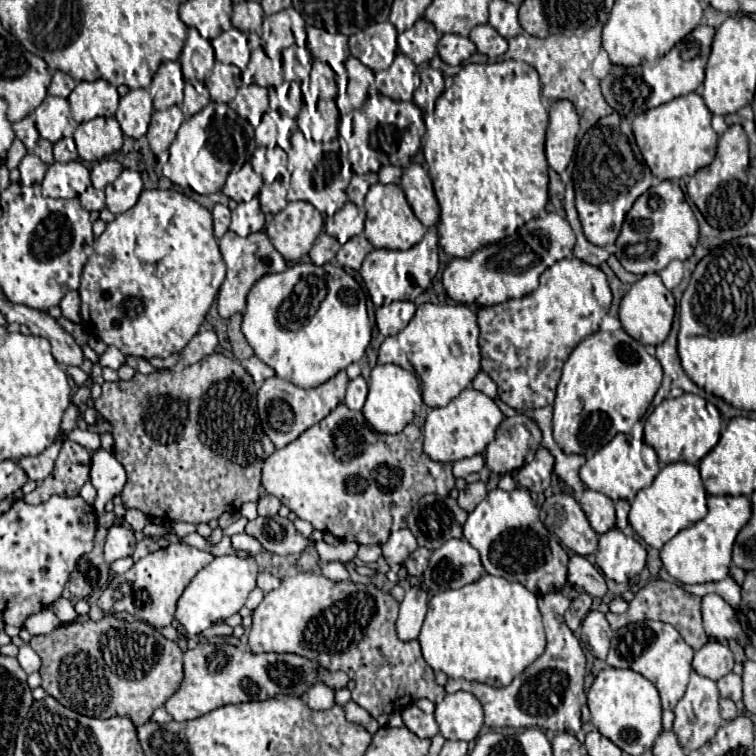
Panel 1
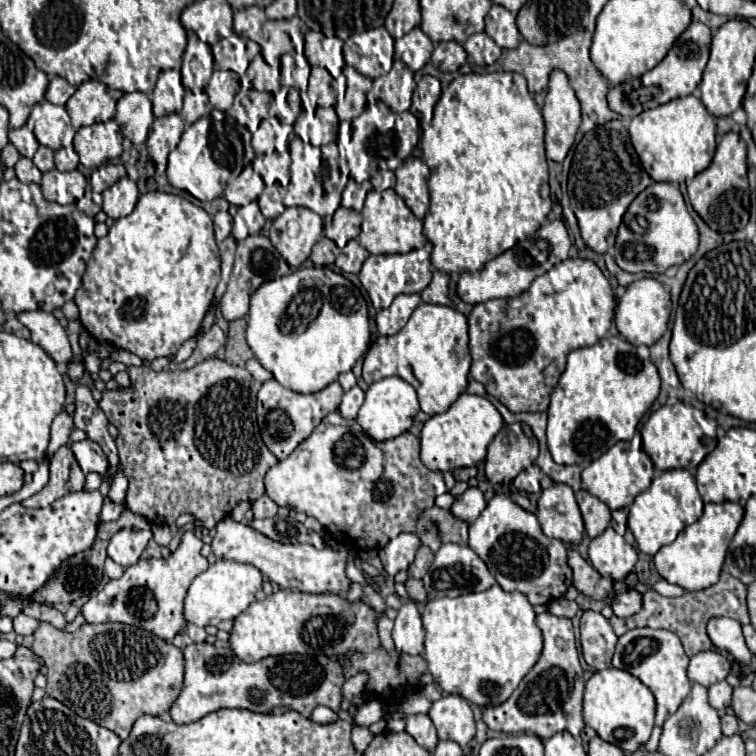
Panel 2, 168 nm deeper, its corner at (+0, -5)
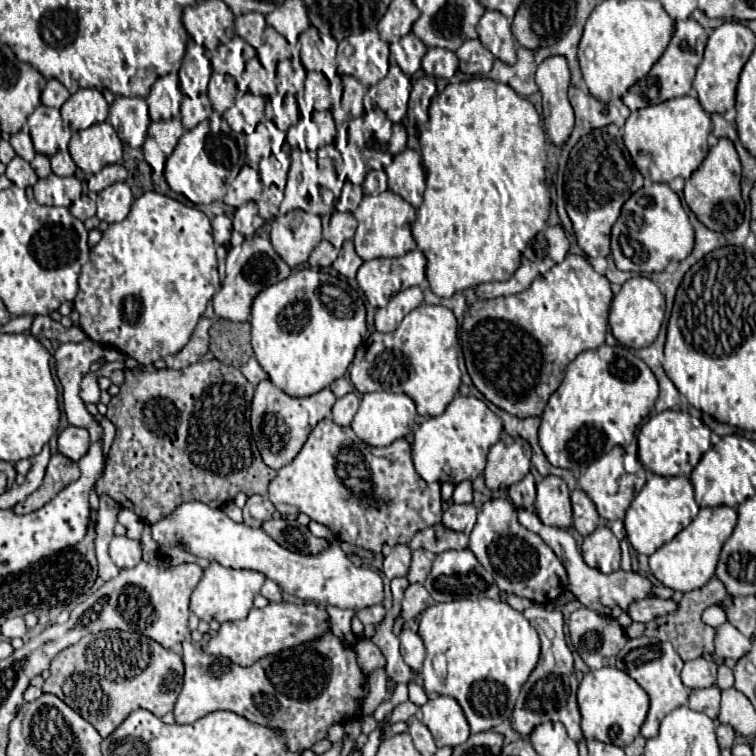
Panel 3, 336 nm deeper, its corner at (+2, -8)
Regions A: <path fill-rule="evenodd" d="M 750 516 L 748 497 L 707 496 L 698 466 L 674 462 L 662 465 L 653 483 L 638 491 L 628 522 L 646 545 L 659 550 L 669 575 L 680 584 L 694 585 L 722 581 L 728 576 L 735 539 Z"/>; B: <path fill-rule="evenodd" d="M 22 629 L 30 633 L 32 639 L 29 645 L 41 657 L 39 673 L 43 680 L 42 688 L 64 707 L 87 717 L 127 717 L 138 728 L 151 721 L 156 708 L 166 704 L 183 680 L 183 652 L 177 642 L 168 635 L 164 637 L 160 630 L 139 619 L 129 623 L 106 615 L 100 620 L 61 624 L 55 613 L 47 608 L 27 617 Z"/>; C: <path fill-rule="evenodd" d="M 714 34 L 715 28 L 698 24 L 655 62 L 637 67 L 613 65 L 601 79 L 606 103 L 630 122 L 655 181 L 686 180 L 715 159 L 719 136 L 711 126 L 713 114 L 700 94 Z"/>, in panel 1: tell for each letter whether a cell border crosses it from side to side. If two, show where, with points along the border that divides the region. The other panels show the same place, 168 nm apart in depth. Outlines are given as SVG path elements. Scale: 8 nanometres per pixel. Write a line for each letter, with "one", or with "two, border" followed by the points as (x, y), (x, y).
A: two, border (707, 496), (707, 511), (705, 515), (680, 530), (658, 549)
B: two, border (60, 624), (50, 632), (32, 636)
C: two, border (699, 91), (676, 96), (658, 106), (639, 112), (629, 121)

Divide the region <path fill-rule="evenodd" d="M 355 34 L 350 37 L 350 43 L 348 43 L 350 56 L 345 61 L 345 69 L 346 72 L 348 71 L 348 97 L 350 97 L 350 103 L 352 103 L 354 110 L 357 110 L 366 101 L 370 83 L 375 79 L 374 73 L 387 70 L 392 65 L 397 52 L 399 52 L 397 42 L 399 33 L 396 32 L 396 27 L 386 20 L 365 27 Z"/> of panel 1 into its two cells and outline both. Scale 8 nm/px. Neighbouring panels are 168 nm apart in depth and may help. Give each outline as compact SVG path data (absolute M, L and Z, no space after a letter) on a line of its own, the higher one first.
M386 20L382 23L375 23L350 37L351 56L359 59L360 62L374 73L387 70L392 65L398 50L396 27Z
M351 55L345 61L345 69L348 71L348 97L354 110L357 110L366 101L370 83L375 79L374 72Z

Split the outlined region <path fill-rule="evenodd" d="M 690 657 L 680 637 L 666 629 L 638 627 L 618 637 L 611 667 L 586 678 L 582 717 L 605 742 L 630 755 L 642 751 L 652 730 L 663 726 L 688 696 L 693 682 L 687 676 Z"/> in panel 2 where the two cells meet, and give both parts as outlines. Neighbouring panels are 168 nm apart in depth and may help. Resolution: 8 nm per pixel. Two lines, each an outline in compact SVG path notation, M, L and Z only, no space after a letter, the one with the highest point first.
M638 627L618 637L611 667L630 672L644 683L656 700L655 725L663 726L664 721L674 714L688 696L693 682L687 676L690 657L683 648L680 637L666 629Z
M614 667L592 671L589 675L592 678L586 678L583 694L585 724L594 729L599 738L618 746L626 755L638 748L642 751L655 728L656 700L650 688L630 672Z

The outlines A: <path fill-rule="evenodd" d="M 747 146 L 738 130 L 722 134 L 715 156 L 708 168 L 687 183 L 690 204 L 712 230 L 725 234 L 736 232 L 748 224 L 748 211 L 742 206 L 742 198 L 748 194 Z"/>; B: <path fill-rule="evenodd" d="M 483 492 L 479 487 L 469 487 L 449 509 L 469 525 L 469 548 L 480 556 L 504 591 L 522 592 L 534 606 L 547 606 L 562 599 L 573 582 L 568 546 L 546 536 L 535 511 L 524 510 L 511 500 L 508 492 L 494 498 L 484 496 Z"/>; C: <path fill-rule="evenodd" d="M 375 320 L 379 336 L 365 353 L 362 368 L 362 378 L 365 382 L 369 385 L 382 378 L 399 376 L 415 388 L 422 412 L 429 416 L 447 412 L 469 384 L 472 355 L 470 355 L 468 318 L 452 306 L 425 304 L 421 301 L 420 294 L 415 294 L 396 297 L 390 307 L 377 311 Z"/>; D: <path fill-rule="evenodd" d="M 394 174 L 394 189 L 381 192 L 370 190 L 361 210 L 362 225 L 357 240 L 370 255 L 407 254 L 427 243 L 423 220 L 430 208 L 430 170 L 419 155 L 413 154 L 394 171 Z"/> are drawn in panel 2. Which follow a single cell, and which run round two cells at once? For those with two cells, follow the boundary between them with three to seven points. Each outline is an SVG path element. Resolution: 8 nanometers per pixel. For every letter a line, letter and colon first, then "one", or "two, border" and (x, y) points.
A: one
B: two, border (488, 496), (486, 505), (468, 524)
C: two, border (421, 301), (396, 333), (392, 335), (379, 335)
D: two, border (394, 189), (405, 205), (422, 221)

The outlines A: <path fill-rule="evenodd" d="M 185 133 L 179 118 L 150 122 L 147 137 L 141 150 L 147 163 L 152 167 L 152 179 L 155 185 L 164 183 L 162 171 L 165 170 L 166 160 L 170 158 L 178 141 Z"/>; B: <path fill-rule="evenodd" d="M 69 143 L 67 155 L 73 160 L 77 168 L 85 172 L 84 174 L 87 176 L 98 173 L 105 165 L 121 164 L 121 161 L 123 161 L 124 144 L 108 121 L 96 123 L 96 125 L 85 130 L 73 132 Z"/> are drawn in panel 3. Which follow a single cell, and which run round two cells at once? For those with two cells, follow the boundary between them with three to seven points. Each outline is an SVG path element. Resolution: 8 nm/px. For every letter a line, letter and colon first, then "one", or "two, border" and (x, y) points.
A: one
B: one

